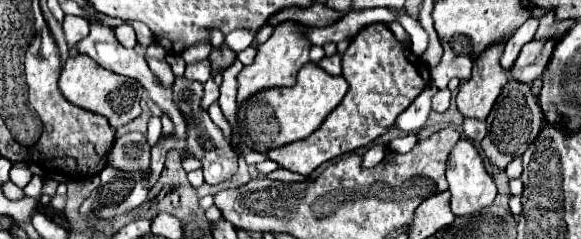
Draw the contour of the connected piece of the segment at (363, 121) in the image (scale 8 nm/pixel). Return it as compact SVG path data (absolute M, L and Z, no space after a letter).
M373 23L363 27L343 53L343 77L349 83L349 91L323 121L323 125L303 141L269 151L269 159L277 161L289 171L309 175L327 159L373 143L377 137L395 127L397 117L423 91L425 83L429 81L429 69L425 67L425 73L421 73L413 63L413 55L407 53L389 27L385 23Z

